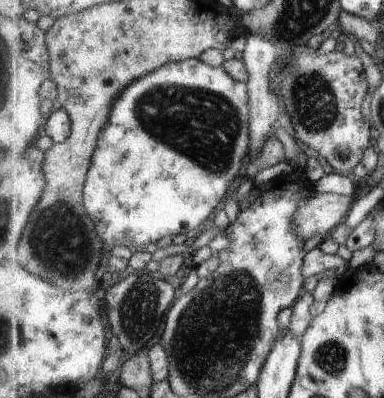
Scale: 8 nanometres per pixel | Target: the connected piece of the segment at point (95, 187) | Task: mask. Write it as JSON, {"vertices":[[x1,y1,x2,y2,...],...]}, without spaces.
{"vertices":[[190,58,186,61,163,65,160,69,130,82,130,85,127,85,112,102,110,117,99,135,98,147,94,152,84,189,83,204,97,225,98,233,102,236,102,239,111,247,134,245,140,249,150,245,150,242,162,239,162,237,174,237,178,233,188,233,190,229,194,231,202,224,207,225,207,221,215,215,216,209,222,207,222,203,230,197,246,167,251,140,249,136,250,110,251,103,247,82,234,79,224,69,224,66,214,67,203,62,200,58]]}

